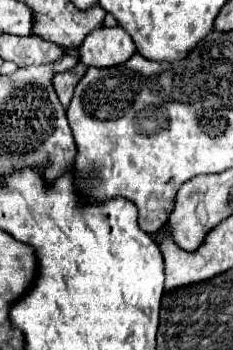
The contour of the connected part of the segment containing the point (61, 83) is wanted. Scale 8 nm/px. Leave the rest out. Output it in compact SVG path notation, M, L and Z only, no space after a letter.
M82 62L76 64L76 68L64 72L64 74L56 74L56 80L54 80L54 88L56 88L56 94L62 102L64 108L68 108L70 100L72 100L72 94L74 94L74 88L76 84L82 80L82 76L86 74L88 68L84 68Z

